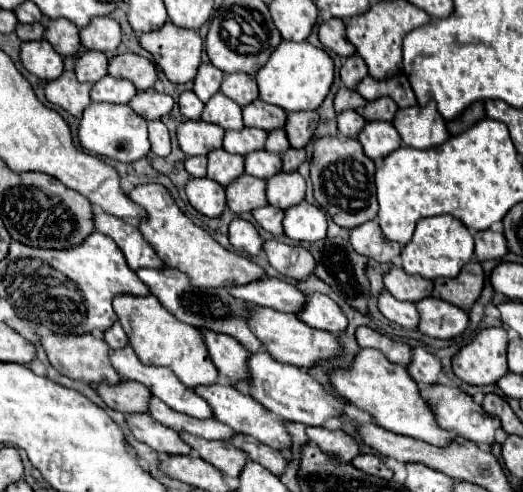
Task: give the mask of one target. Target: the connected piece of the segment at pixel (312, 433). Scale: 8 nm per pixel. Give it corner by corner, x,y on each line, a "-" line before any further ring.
307,428
309,442
317,444
325,454
339,458
341,462
351,462
361,454
359,444
345,434
343,430
327,430
327,428

